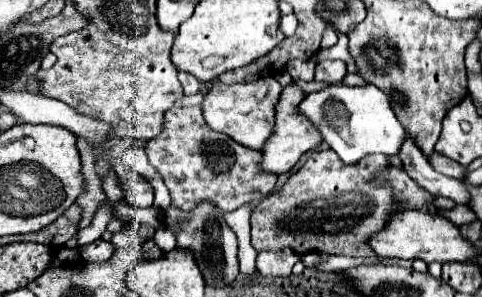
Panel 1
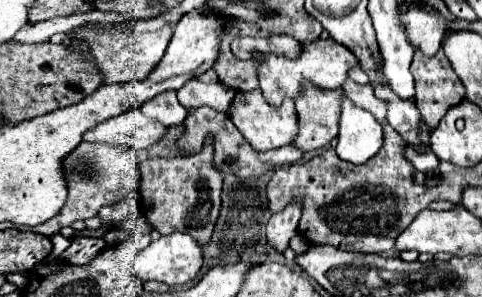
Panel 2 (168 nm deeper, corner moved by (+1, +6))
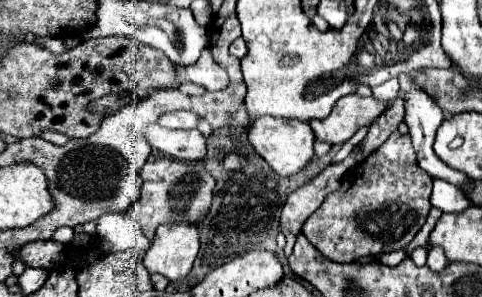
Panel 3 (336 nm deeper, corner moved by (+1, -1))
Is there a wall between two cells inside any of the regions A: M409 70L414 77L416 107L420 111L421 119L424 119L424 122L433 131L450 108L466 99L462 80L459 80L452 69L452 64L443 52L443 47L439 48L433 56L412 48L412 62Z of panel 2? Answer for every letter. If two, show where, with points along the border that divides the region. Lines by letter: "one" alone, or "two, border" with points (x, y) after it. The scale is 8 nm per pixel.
A: one

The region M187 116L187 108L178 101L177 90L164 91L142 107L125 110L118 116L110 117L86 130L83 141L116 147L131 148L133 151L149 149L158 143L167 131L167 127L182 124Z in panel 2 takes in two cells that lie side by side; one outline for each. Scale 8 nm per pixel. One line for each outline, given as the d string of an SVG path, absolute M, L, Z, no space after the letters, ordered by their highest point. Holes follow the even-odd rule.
M177 90L164 91L139 107L142 114L158 120L164 127L182 124L187 116L187 108L178 101Z
M133 108L86 130L82 140L87 143L131 148L136 152L156 145L166 131L167 127L158 123L158 120L144 116L139 108Z

